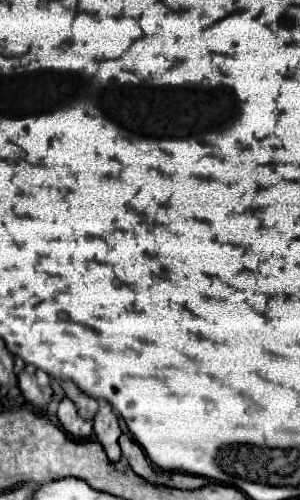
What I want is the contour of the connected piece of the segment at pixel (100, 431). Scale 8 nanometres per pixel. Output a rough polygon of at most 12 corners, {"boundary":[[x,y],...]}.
{"boundary":[[106,401],[94,417],[94,439],[110,461],[120,459],[118,417]]}

